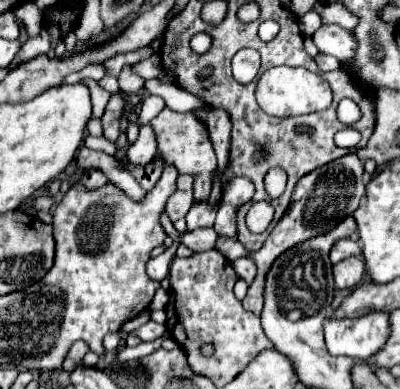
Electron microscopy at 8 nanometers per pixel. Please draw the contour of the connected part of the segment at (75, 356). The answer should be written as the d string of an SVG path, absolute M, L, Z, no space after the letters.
M77 341L77 343L69 349L69 353L67 353L67 361L63 363L63 369L65 369L65 371L73 371L73 367L77 367L77 363L81 363L81 359L87 355L87 351L89 351L87 343L85 343L85 341Z

